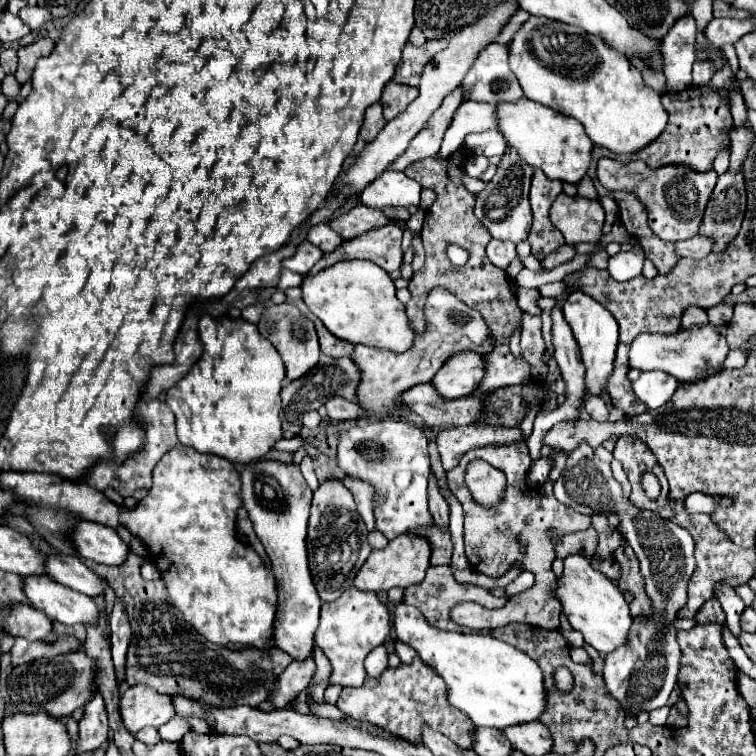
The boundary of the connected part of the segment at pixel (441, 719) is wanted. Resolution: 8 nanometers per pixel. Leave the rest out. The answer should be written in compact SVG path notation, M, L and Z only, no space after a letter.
M415 657L409 665L401 663L397 669L387 667L379 677L367 677L363 687L359 689L343 687L335 705L349 719L381 727L411 743L421 743L421 729L427 725L433 731L439 731L449 737L461 749L473 749L471 745L475 725L465 713L457 711L457 707L447 701L445 681L419 657Z

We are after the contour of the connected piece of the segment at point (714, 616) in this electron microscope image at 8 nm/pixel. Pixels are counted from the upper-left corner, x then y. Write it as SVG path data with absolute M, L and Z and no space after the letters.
M711 597L709 601L705 601L699 607L699 611L695 615L695 621L699 625L705 625L705 623L725 623L725 613L723 613L719 601L715 597Z

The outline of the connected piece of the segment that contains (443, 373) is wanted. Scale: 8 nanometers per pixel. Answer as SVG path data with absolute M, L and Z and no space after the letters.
M465 351L449 357L441 371L433 377L433 385L445 399L457 399L473 393L485 375L485 355Z

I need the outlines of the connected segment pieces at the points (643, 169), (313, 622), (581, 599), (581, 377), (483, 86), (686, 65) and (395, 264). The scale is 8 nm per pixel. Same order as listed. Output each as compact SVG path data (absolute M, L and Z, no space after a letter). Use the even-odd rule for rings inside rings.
M603 157L597 167L599 183L609 191L631 191L649 211L649 227L665 241L683 241L699 233L707 201L717 183L717 173L697 173L689 167L659 167L649 169L643 161L621 163Z
M255 461L243 467L241 473L243 479L243 507L249 511L249 519L253 521L255 533L259 541L263 543L267 555L271 557L273 563L273 573L277 579L277 591L279 591L279 607L277 607L277 617L275 617L275 647L287 651L295 661L305 661L313 657L313 635L319 625L319 609L321 609L321 599L315 591L309 563L307 563L307 521L309 521L309 507L311 507L311 497L313 491L307 487L299 465L297 463L277 463L277 461ZM273 477L283 493L285 493L285 509L273 511L267 509L259 503L257 493L255 493L255 483L259 479Z
M569 555L565 559L565 571L561 577L557 577L553 593L561 601L561 611L571 627L581 631L585 643L597 649L601 655L615 651L625 641L625 635L631 627L627 601L611 579L607 579L601 571L593 569L589 559L581 555Z
M559 307L553 309L553 345L555 345L555 359L557 359L557 365L559 365L563 381L565 381L565 403L561 403L555 411L541 411L537 415L533 433L527 439L527 447L533 461L537 461L541 457L540 450L543 446L543 433L547 431L547 427L553 427L559 421L579 421L579 407L581 407L581 401L585 397L585 365L581 361L581 353L579 353L579 347L577 347L577 343L573 339L571 327L565 323Z
M491 43L481 51L465 77L463 87L467 91L467 99L473 101L499 105L521 99L521 85L509 69L509 47Z
M687 15L677 21L663 43L663 73L667 91L683 91L691 85L691 65L695 63L695 19Z
M396 223L369 231L367 235L359 235L357 239L345 241L337 251L325 253L325 257L313 267L313 271L309 271L309 275L317 275L333 263L347 259L369 259L387 273L391 273L403 263L402 237L403 229Z

